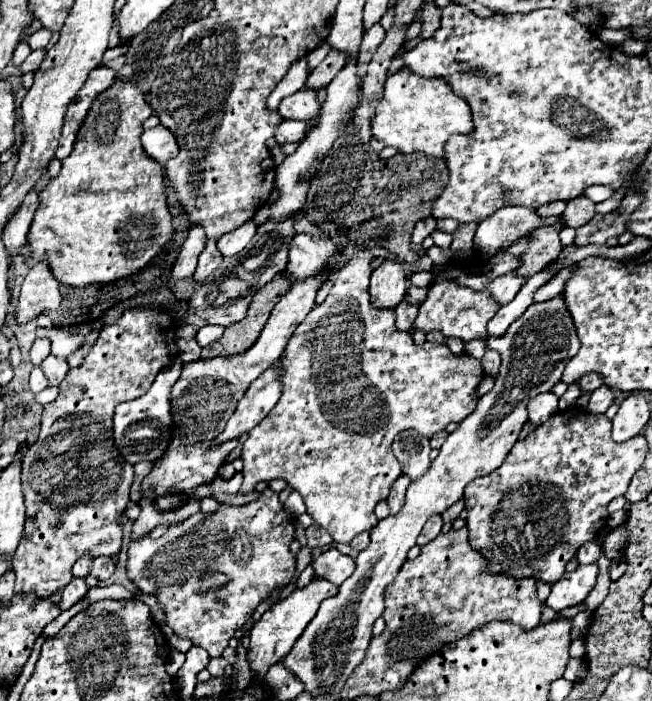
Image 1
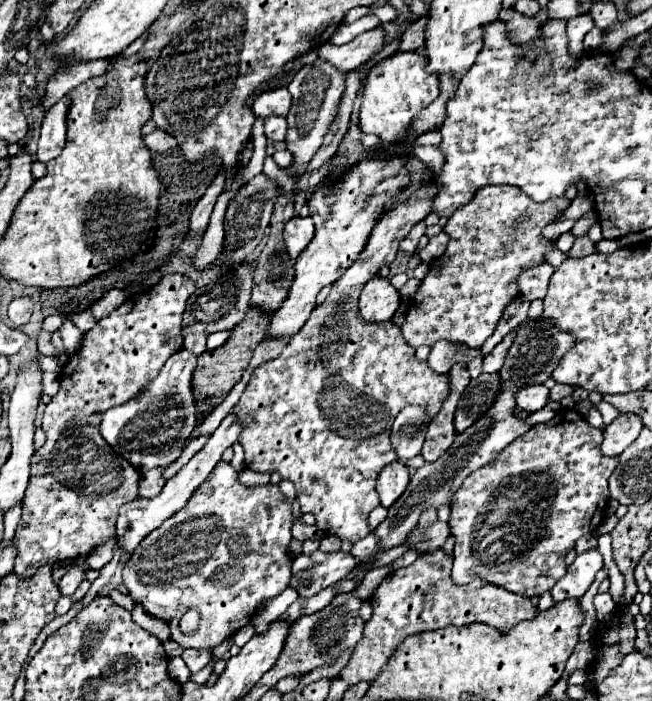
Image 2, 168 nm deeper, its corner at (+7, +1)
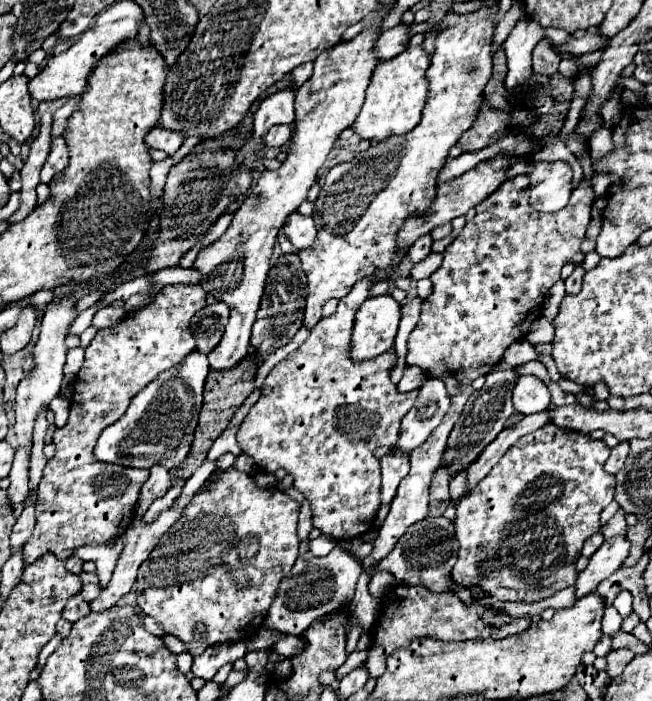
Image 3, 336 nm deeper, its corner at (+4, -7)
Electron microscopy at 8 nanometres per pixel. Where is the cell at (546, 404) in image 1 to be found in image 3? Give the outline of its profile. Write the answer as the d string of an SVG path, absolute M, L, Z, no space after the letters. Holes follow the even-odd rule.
M521 376L513 388L513 406L521 414L537 414L551 406L547 384L537 376Z

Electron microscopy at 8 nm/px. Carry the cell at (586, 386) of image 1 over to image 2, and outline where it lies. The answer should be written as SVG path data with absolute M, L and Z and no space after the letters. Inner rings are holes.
M556 384L556 386L550 390L550 400L560 402L562 398L572 396L572 392L574 392L576 388L578 388L578 386L562 386L562 384Z

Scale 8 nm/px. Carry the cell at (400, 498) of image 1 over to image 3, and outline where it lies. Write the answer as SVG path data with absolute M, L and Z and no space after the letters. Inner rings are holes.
M393 448L389 454L381 458L381 474L383 474L383 486L381 486L381 504L389 504L399 488L399 482L409 472L409 454L403 450Z

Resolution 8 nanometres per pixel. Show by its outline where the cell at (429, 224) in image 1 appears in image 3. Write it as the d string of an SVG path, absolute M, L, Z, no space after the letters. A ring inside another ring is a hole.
M427 234L425 238L419 238L407 252L407 256L411 258L411 262L421 262L425 260L429 254L431 254L431 244L433 244L433 238L431 234Z

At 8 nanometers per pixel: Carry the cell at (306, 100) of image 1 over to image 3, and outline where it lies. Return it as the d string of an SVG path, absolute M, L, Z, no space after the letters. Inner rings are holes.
M285 88L285 90L279 90L273 96L265 98L261 102L259 110L255 112L253 138L241 150L237 150L237 160L243 162L247 158L247 154L257 150L263 136L267 134L267 130L271 126L275 126L275 124L293 124L293 122L295 122L295 90Z

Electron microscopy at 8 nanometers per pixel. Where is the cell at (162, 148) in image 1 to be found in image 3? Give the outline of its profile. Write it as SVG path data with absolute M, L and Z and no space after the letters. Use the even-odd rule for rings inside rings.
M155 126L147 136L145 136L145 144L149 148L155 148L155 150L163 150L167 152L167 156L173 156L181 144L183 144L183 134L177 134L173 130L165 130L161 126Z

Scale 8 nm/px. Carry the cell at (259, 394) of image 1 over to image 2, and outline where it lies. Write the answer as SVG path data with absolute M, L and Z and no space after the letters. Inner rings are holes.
M230 412L222 420L222 424L218 426L218 430L208 438L208 442L204 444L204 448L200 452L196 452L192 456L192 460L176 476L172 476L166 482L166 486L160 492L160 496L150 498L150 500L148 498L136 498L136 500L128 502L126 506L122 506L120 516L118 516L118 532L116 532L116 538L120 542L120 548L132 552L140 544L140 540L144 540L144 536L148 536L154 528L158 528L166 518L170 518L172 514L176 514L190 500L190 496L194 494L194 490L208 478L208 474L212 472L212 468L220 462L222 452L226 448L230 448L238 440L240 432L242 432L242 420L234 412Z

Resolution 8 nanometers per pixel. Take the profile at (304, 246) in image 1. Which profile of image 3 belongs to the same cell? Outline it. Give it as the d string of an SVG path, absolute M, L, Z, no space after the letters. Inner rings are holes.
M299 212L289 214L289 218L283 224L283 232L285 232L285 236L289 238L289 242L297 250L303 250L303 248L311 246L313 240L315 240L315 236L317 236L317 228L315 228L313 218L311 216L303 216Z

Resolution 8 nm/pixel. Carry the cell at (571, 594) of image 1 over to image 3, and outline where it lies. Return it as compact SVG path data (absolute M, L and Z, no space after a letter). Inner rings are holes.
M625 534L605 540L601 548L589 558L589 566L577 578L577 590L575 590L577 598L591 594L599 586L599 582L603 582L615 570L621 568L627 556L629 556L629 540Z

